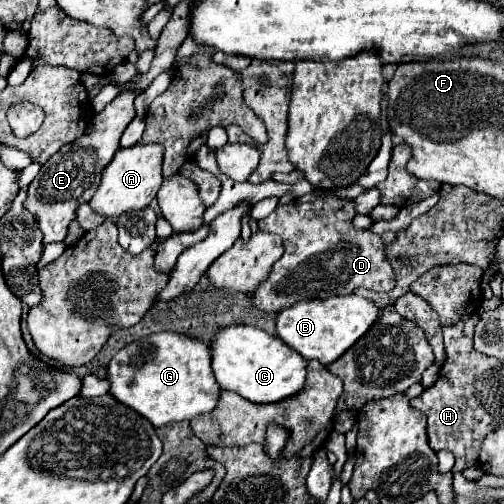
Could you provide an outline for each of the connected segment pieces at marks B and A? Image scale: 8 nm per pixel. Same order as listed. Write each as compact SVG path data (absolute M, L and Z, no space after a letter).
M330 296L326 300L300 300L290 308L284 308L276 316L276 336L296 350L306 360L320 360L324 366L332 364L348 346L368 332L368 326L378 318L380 308L372 302L350 296Z
M136 144L132 148L118 150L112 162L102 170L100 186L92 196L92 200L88 202L90 208L104 218L118 218L130 210L146 208L156 198L156 190L160 188L162 182L160 166L162 166L162 150L156 144L148 146Z

